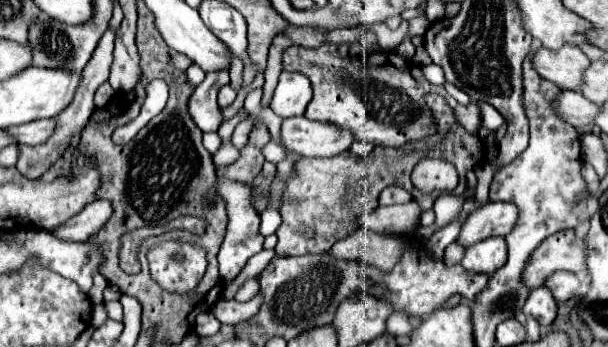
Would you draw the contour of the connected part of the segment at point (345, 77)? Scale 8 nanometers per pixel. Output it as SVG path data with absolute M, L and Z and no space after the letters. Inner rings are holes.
M324 44L316 50L290 46L282 54L282 70L300 72L312 82L314 96L304 112L306 118L338 124L354 132L356 140L374 142L376 146L402 146L408 140L418 140L436 132L424 94L436 92L442 96L446 90L430 84L420 66L396 52L378 52L370 74L370 66L362 64L362 60L354 56L342 58L338 44Z

